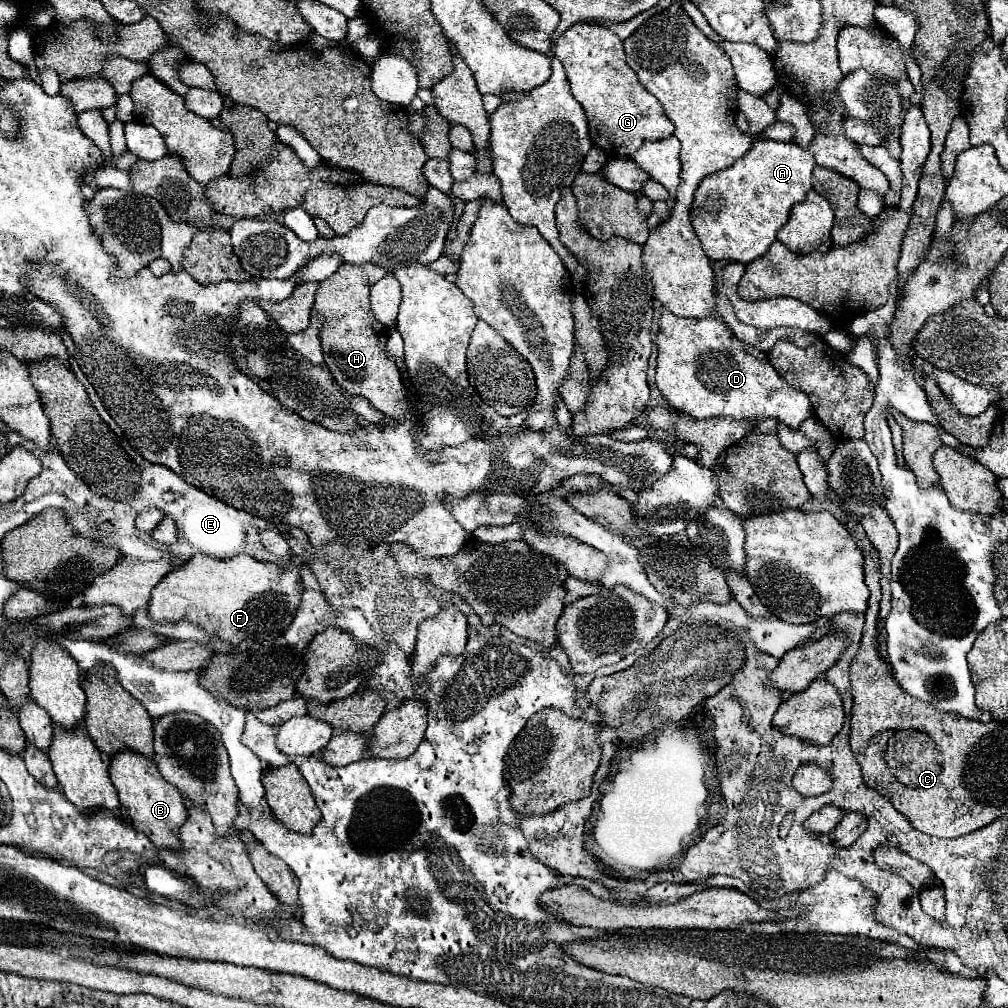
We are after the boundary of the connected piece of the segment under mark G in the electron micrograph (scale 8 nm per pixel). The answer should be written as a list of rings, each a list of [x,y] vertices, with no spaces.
[[[575,24],[573,28],[569,28],[567,32],[563,32],[559,36],[553,52],[565,66],[567,80],[571,84],[571,94],[585,108],[585,114],[589,118],[591,140],[599,148],[603,148],[609,156],[631,156],[645,140],[663,140],[673,134],[673,124],[665,116],[663,106],[659,104],[659,100],[653,98],[653,94],[649,94],[637,82],[637,74],[625,62],[623,42],[609,28],[597,26],[597,24]]]

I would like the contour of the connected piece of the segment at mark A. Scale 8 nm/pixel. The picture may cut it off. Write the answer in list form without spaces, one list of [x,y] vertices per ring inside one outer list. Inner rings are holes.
[[[757,140],[751,150],[733,166],[703,178],[703,182],[695,190],[691,224],[701,240],[705,254],[711,260],[735,260],[741,264],[749,264],[755,258],[761,258],[775,242],[779,228],[787,222],[793,204],[803,202],[807,198],[807,192],[813,190],[813,168],[815,158],[809,150],[803,150],[793,142]]]

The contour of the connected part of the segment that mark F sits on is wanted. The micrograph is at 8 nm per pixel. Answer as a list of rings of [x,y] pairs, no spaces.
[[[197,554],[181,568],[171,570],[157,584],[155,592],[151,592],[149,614],[153,620],[163,620],[163,622],[189,620],[199,628],[207,630],[211,636],[229,640],[231,644],[253,642],[259,646],[269,646],[279,638],[279,632],[285,632],[293,622],[293,616],[301,604],[301,596],[303,596],[301,570],[293,564],[281,566],[275,562],[259,562],[247,554],[239,554],[227,560]]]

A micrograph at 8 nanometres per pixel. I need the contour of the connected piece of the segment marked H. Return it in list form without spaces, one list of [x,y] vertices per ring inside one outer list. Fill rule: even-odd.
[[[343,264],[327,280],[319,282],[315,296],[315,310],[323,316],[321,346],[325,364],[329,366],[337,384],[351,396],[367,398],[379,412],[399,422],[409,418],[409,398],[403,376],[397,364],[387,354],[385,326],[373,316],[369,304],[369,290],[375,282],[387,276],[383,266],[375,264]]]

